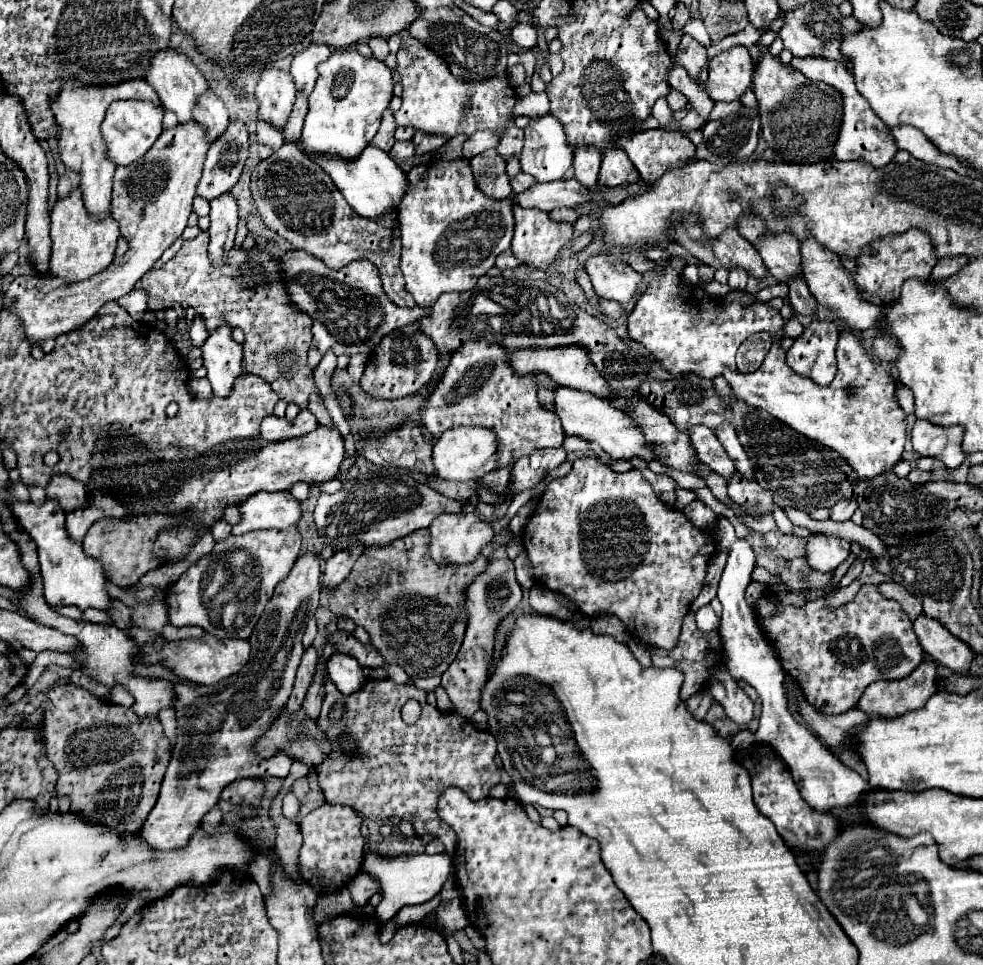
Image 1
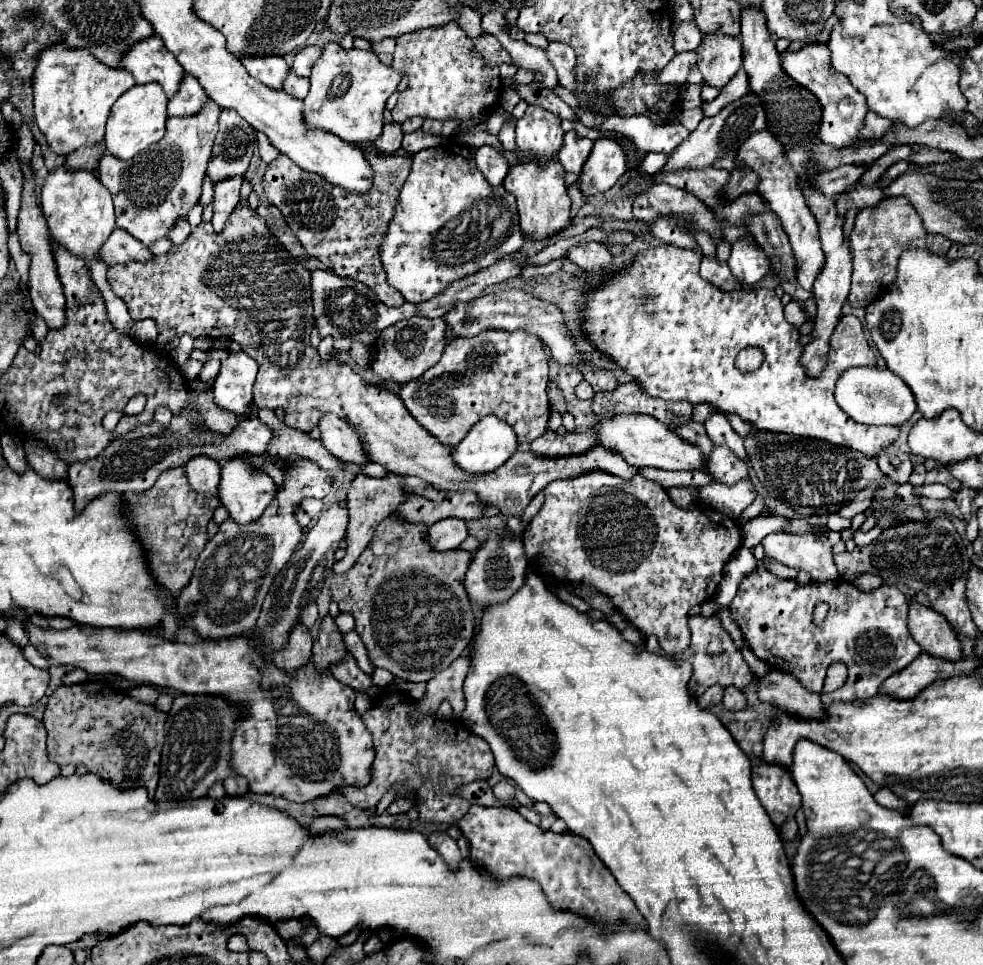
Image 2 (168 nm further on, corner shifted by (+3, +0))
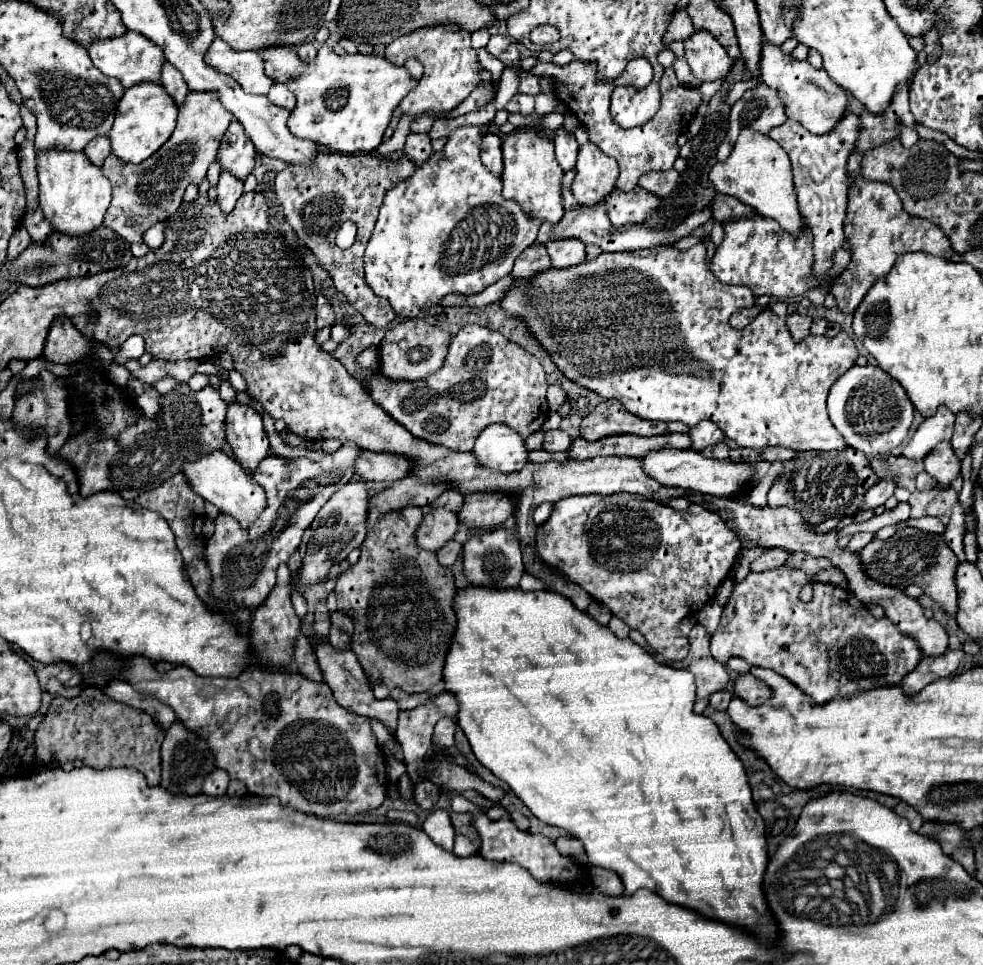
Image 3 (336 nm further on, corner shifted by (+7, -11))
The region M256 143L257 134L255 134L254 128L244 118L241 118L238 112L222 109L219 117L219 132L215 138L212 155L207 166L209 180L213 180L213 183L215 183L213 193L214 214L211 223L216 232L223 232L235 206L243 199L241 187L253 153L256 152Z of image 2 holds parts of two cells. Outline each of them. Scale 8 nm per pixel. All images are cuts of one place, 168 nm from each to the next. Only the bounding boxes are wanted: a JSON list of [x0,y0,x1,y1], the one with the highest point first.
[[207,109,257,183],[211,176,245,232]]

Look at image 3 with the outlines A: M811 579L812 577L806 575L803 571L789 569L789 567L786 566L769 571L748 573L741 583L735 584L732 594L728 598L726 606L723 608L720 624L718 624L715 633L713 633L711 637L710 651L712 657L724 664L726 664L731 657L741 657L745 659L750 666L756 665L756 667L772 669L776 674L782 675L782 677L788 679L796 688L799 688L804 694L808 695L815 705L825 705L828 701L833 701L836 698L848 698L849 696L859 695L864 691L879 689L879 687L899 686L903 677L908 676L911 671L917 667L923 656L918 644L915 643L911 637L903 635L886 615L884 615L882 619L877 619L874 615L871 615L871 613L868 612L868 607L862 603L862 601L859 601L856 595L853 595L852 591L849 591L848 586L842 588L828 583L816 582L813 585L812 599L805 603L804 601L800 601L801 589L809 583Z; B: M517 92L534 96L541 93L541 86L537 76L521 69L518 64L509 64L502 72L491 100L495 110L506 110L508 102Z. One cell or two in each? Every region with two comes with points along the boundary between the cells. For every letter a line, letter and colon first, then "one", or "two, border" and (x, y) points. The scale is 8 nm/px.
A: one
B: two, border (507, 67), (510, 67), (516, 73), (518, 80), (517, 91)

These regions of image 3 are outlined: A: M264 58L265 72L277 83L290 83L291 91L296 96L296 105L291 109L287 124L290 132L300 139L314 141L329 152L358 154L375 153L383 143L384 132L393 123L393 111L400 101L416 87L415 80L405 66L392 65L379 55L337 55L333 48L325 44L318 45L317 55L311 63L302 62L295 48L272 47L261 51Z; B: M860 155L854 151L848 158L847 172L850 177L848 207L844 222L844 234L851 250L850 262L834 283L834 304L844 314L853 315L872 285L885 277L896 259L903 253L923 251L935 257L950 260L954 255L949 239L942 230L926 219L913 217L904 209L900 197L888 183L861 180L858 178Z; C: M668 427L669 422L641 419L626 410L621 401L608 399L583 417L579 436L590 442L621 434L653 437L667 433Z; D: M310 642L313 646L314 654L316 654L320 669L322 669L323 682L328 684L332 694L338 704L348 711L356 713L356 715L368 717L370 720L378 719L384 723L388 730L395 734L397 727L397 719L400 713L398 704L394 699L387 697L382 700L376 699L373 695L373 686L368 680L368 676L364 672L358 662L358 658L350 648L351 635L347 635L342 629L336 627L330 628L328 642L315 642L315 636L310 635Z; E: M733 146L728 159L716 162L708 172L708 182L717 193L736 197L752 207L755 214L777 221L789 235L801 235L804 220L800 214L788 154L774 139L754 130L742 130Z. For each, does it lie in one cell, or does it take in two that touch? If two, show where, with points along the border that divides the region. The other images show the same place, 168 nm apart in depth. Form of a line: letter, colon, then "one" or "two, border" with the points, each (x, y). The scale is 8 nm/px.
A: one
B: one
C: one
D: two, border (328, 641), (336, 649), (350, 650)
E: one

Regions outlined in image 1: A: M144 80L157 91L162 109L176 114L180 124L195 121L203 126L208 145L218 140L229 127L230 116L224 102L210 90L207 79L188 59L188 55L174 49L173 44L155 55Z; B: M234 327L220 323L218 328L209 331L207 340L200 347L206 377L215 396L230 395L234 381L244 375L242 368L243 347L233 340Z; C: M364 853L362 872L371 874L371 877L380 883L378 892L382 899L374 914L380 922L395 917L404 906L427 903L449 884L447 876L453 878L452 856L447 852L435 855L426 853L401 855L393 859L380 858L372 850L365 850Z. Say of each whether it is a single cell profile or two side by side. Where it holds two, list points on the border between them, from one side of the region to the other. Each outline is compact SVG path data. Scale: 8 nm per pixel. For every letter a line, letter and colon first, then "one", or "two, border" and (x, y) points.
A: two, border (209, 89), (198, 98), (198, 102), (191, 111), (193, 120)
B: one
C: one

